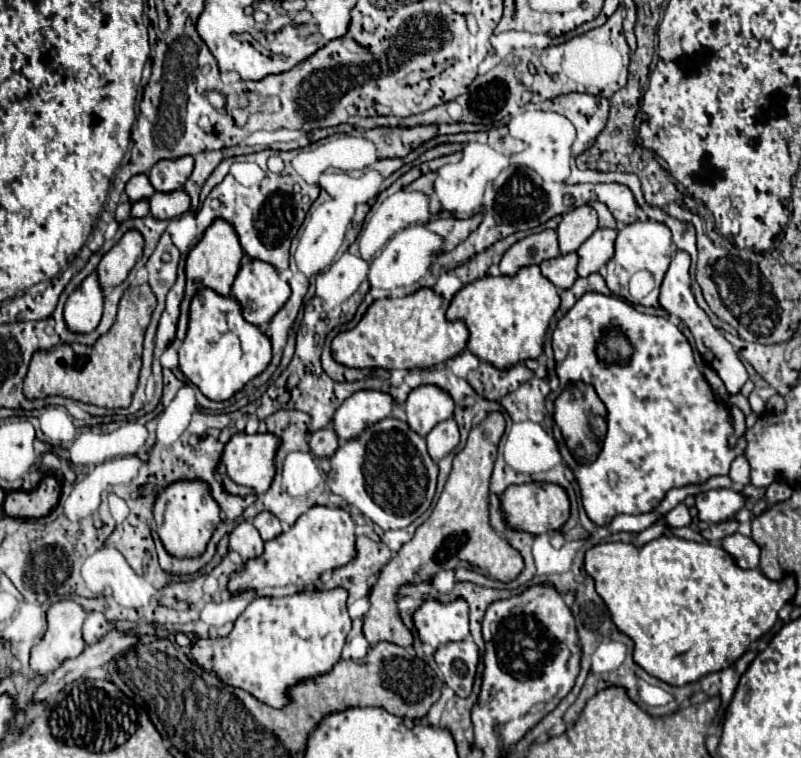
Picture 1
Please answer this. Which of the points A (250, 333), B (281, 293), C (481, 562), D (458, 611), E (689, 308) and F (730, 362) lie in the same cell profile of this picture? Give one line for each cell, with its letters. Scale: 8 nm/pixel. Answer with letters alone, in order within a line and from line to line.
A
B
C
D
E F

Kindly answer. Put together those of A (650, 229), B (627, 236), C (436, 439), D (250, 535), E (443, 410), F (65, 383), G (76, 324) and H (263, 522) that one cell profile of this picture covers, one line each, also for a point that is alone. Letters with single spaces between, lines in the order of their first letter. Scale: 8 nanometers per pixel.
A B
C
D
E
F
G
H

